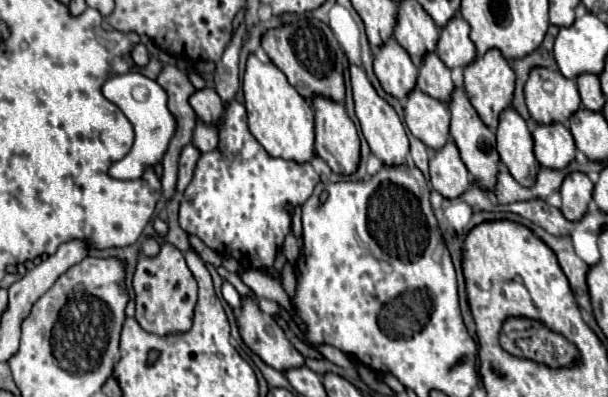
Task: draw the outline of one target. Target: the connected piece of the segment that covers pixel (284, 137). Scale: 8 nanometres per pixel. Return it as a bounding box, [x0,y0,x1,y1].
[243,54,315,164]

